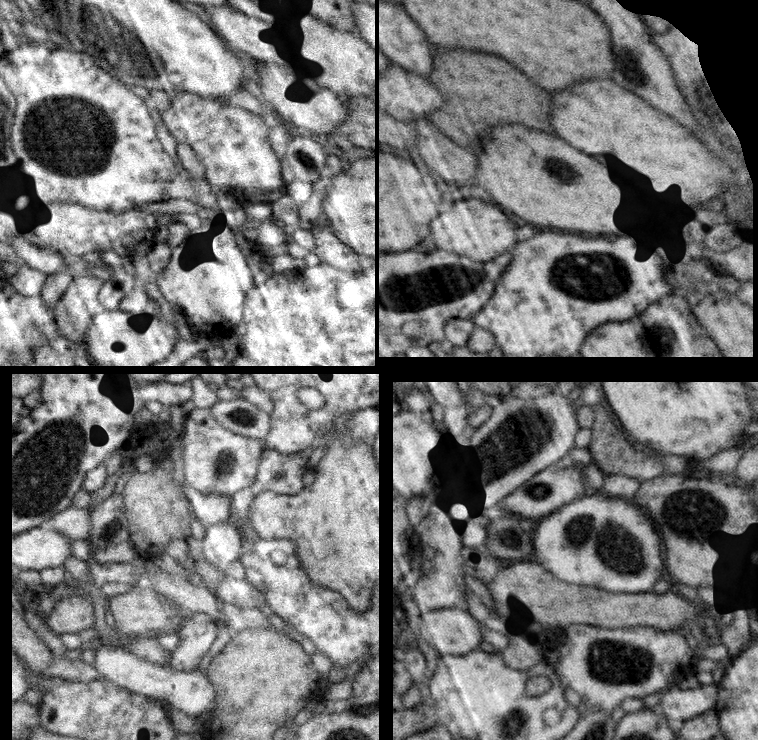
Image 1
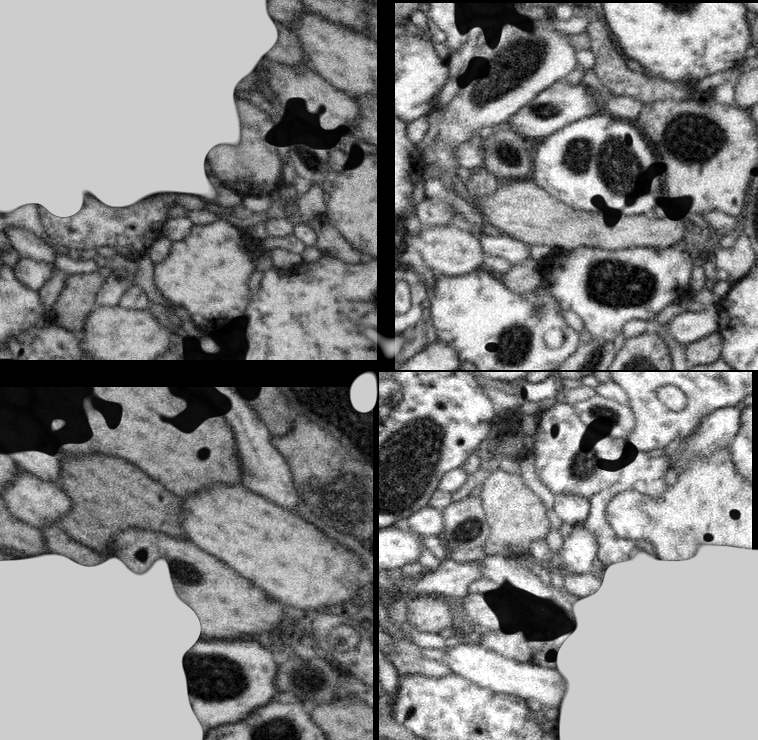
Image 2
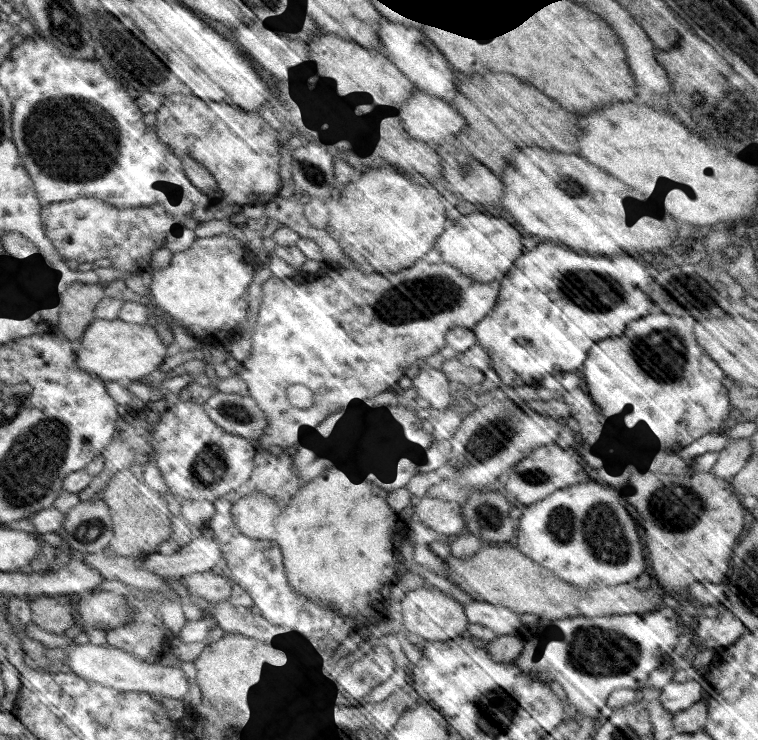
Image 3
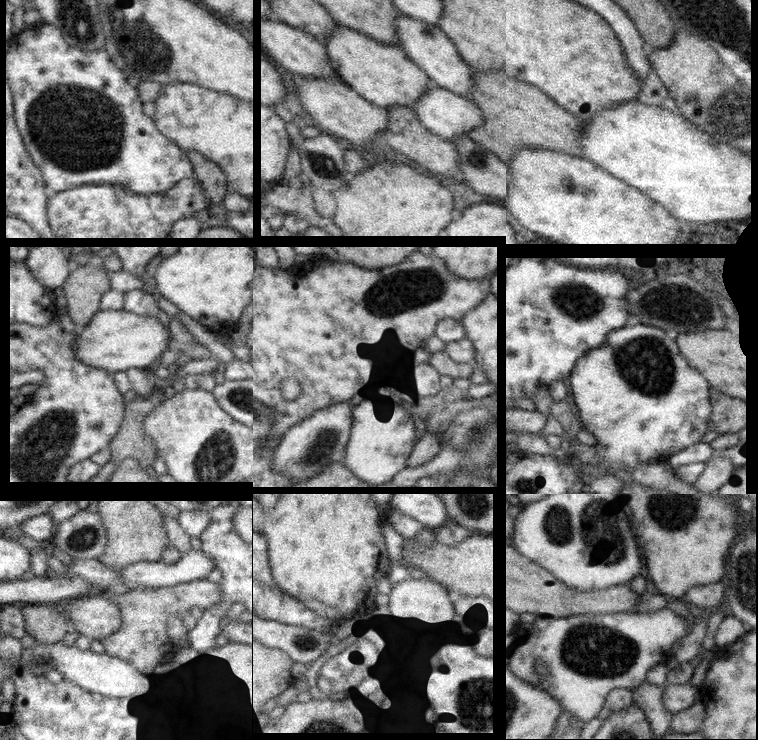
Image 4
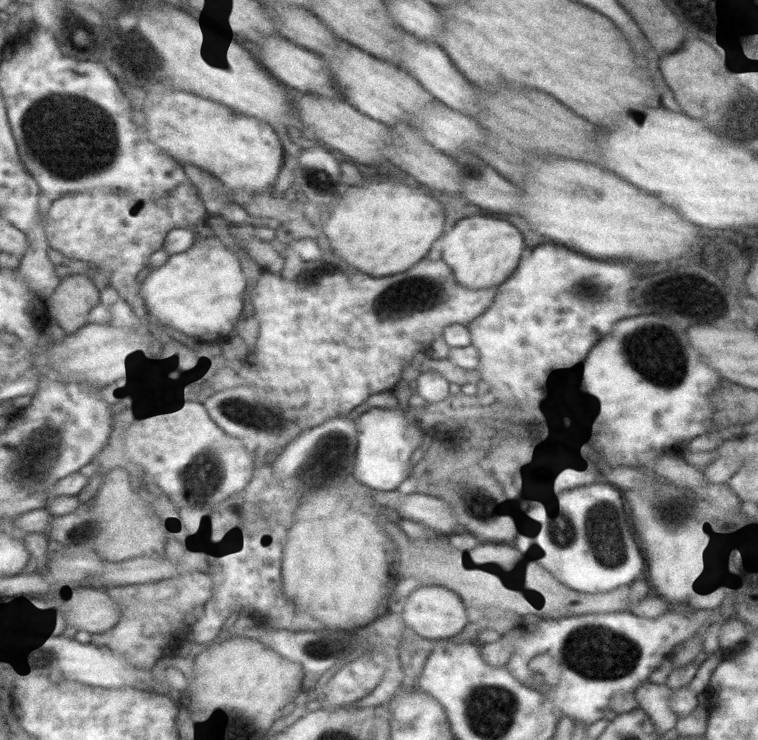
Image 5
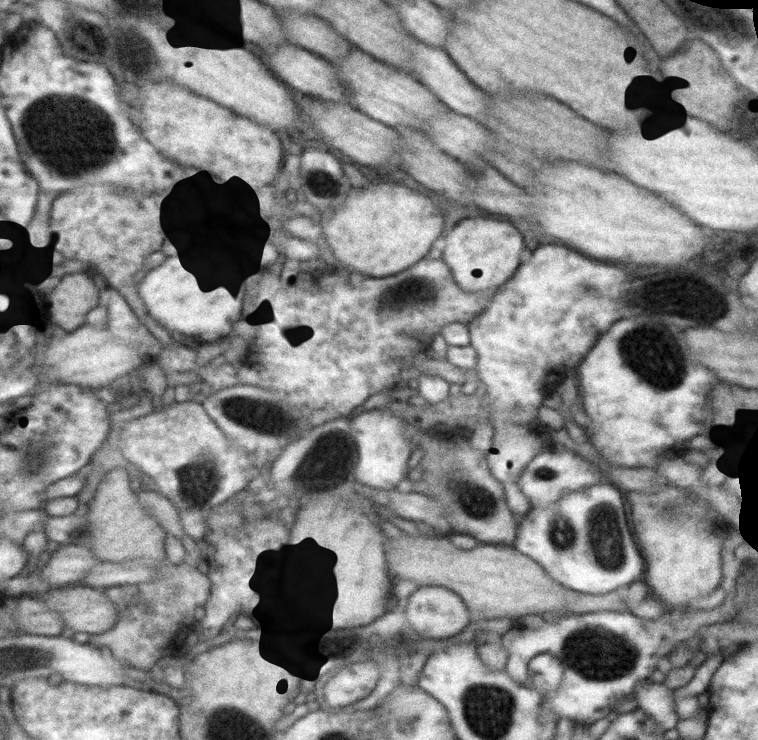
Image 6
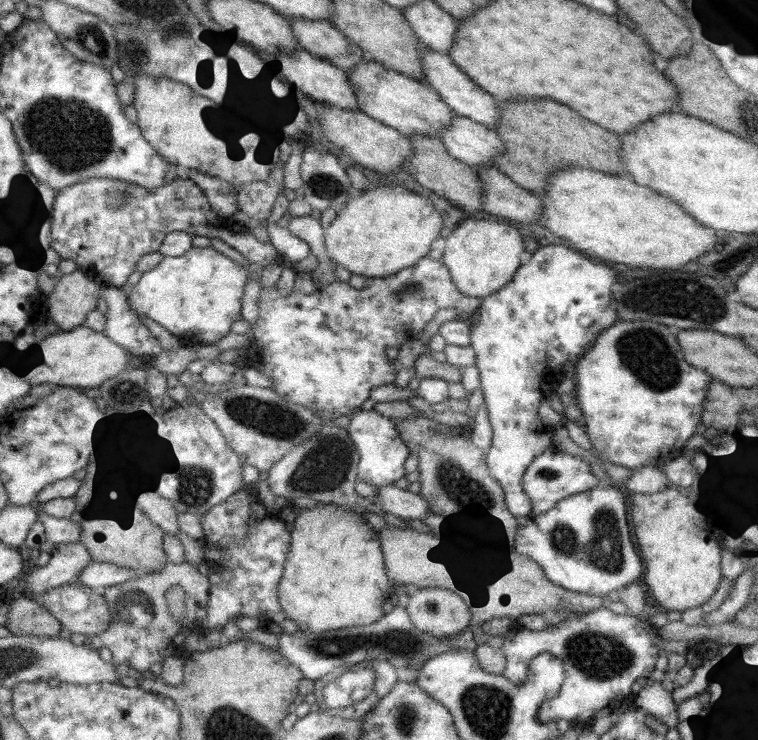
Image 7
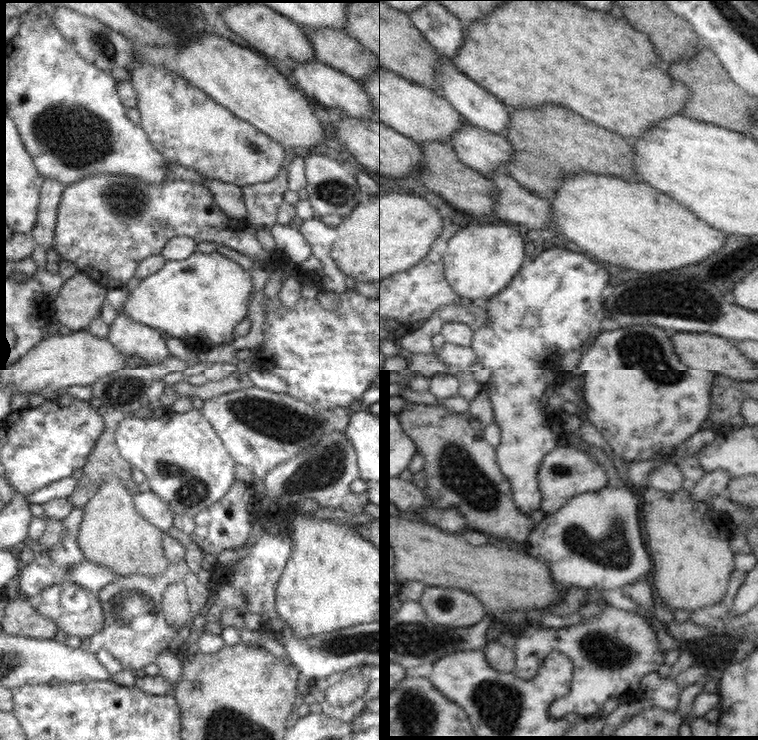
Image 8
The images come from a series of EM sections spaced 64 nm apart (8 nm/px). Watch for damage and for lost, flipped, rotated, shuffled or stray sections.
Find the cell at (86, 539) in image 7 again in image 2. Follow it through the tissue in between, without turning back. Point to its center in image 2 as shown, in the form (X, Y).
(517, 517)

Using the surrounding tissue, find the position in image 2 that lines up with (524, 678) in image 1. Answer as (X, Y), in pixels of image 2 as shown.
(525, 300)

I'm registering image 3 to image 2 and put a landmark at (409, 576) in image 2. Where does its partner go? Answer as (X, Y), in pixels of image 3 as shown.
(36, 575)

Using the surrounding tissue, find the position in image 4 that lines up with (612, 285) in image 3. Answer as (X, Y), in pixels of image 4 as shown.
(599, 296)

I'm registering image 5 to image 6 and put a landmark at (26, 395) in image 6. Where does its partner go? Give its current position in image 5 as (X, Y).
(26, 395)

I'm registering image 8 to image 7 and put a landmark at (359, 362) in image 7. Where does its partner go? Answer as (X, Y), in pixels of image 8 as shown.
(364, 365)

